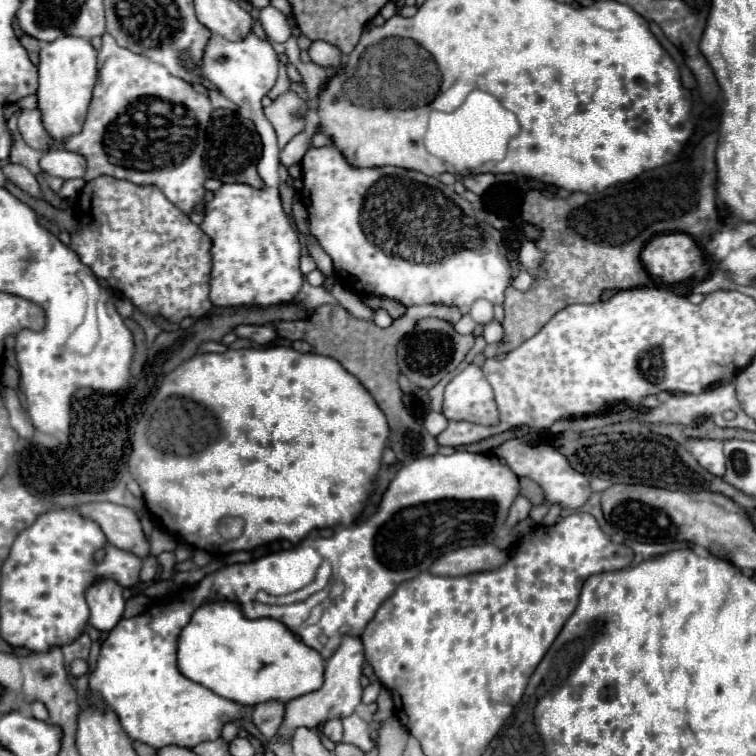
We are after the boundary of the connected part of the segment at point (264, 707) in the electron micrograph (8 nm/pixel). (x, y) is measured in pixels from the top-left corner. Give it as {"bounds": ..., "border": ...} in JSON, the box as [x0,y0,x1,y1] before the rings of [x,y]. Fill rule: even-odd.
{"bounds":[251,700,285,740],"border":[[[267,700],[267,702],[255,706],[251,720],[259,728],[259,732],[271,740],[279,734],[279,728],[283,724],[283,716],[285,716],[285,702]]]}

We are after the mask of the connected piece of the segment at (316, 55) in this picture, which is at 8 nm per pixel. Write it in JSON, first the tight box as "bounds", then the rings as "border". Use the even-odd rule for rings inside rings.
{"bounds":[307,40,341,68],"border":[[[315,40],[307,52],[309,52],[311,62],[315,62],[323,68],[333,68],[333,66],[339,66],[339,62],[341,62],[341,50],[325,40]]]}

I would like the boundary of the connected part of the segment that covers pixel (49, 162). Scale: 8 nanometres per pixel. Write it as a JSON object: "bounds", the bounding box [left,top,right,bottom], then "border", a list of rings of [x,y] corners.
{"bounds":[41,148,85,178],"border":[[[53,148],[51,152],[47,152],[41,160],[41,168],[47,170],[53,176],[59,178],[83,178],[85,176],[85,158],[79,156],[77,152],[67,152],[67,150],[59,150]]]}

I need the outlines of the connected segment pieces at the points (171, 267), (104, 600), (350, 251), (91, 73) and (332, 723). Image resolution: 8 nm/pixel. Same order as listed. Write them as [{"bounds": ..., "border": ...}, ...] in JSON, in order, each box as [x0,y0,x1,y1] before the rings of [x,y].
[{"bounds":[71,176,211,322],"border":[[[99,176],[85,184],[77,206],[83,230],[71,236],[71,250],[77,252],[79,260],[89,266],[97,278],[103,278],[111,288],[119,286],[119,292],[149,316],[161,314],[171,322],[181,322],[185,316],[201,318],[211,310],[211,238],[201,226],[191,222],[187,214],[171,204],[159,188]]]},{"bounds":[87,580,123,632],"border":[[[99,580],[87,590],[87,604],[91,610],[91,626],[101,632],[111,632],[123,618],[123,588],[115,580]]]},{"bounds":[301,146,511,314],"border":[[[335,146],[309,148],[301,160],[303,190],[309,198],[309,228],[323,250],[331,256],[335,274],[351,278],[345,282],[357,294],[373,294],[397,300],[405,306],[447,304],[467,314],[479,298],[503,304],[503,292],[511,282],[509,260],[501,234],[473,208],[437,178],[415,170],[383,166],[357,168]]]},{"bounds":[37,36,97,142],"border":[[[65,36],[43,46],[39,56],[41,62],[37,98],[43,128],[51,138],[63,142],[69,136],[79,134],[83,128],[83,120],[91,102],[91,92],[97,80],[97,50],[85,38]]]},{"bounds":[321,718,343,742],"border":[[[333,718],[333,720],[327,720],[323,726],[321,726],[321,732],[331,738],[333,742],[339,742],[343,738],[343,726],[341,726],[341,720],[339,718]]]}]

